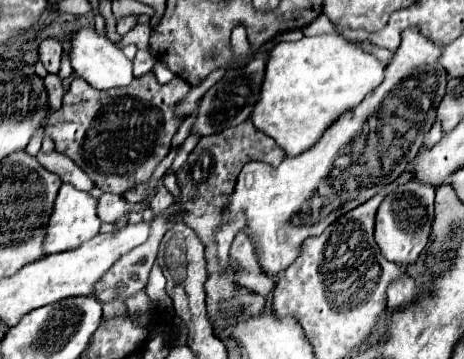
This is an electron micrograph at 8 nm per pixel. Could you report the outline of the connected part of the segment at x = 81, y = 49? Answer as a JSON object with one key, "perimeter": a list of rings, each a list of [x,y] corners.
{"perimeter":[[[83,27],[71,39],[71,65],[75,75],[83,77],[95,89],[113,89],[113,87],[127,87],[133,81],[133,63],[123,55],[121,47],[111,43],[107,37],[97,35],[95,29]]]}

